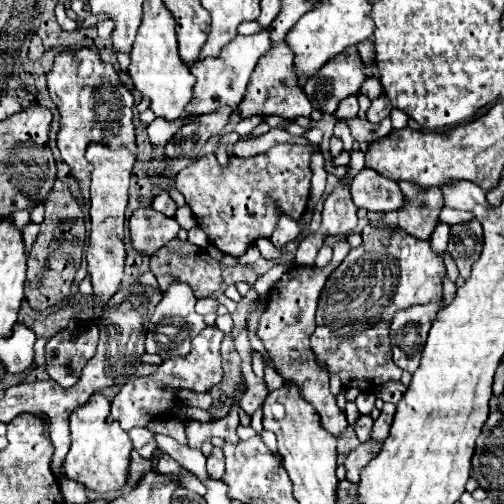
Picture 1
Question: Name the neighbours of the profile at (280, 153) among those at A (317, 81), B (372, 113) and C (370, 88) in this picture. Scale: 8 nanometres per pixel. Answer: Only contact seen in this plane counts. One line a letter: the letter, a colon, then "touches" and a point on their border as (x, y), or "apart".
A: apart
B: apart
C: apart

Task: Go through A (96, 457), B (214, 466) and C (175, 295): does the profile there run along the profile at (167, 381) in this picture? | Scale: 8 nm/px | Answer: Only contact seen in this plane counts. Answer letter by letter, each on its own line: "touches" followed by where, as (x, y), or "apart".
A: touches (121, 427)
B: apart
C: touches (190, 347)

